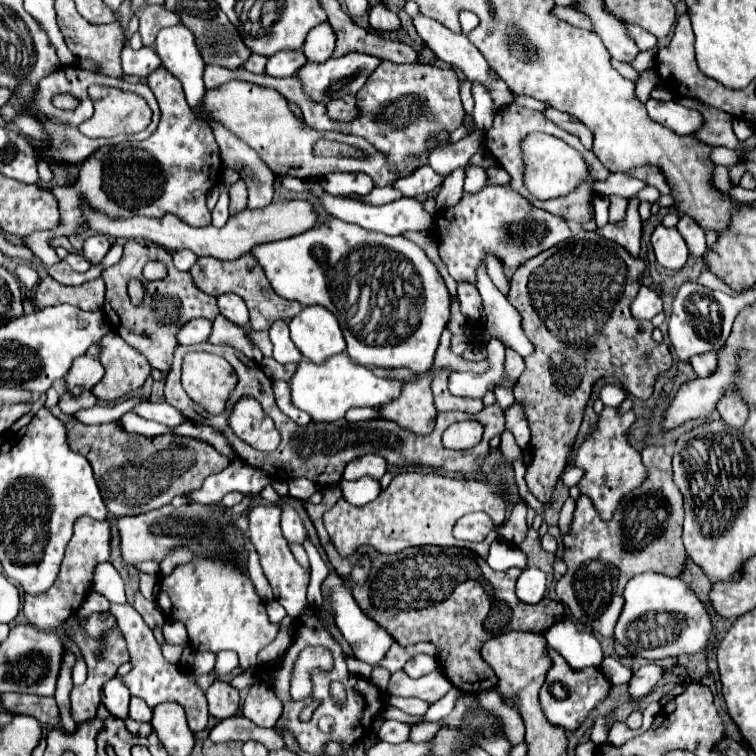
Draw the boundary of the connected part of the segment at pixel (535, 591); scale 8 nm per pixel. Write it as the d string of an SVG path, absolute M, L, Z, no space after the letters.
M524 568L516 582L516 596L520 596L526 604L540 602L546 594L546 576L538 568Z

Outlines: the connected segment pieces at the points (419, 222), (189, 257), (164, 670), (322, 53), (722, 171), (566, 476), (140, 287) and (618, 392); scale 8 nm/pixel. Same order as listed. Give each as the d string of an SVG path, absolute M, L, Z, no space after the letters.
M326 194L326 196L324 196L324 208L326 208L334 218L340 218L340 220L352 222L352 224L358 224L358 226L362 226L362 228L366 228L366 230L390 234L390 236L402 234L402 232L406 232L406 230L426 232L426 230L430 230L430 224L434 222L434 216L428 214L416 198L400 198L400 200L394 200L394 202L384 204L384 206L368 206L368 204L362 204L362 202L356 202L356 200L348 200L348 198L340 198L340 196Z
M178 250L172 254L172 260L174 260L174 266L178 270L190 270L196 262L196 254L190 250Z
M110 604L110 612L116 616L118 628L122 630L122 634L124 634L124 638L128 642L132 670L126 676L122 676L122 682L126 684L126 688L130 690L130 694L146 700L146 704L150 708L154 708L160 702L178 702L186 710L186 718L188 718L190 730L194 730L194 732L204 730L206 724L208 724L206 696L196 686L196 682L192 680L192 674L188 670L184 670L182 666L172 666L162 656L162 648L156 642L152 630L144 624L142 616L134 610L132 604Z
M322 22L308 32L302 52L308 62L326 62L334 52L334 42L336 42L336 36L330 24Z
M716 166L714 168L714 186L718 186L724 192L728 192L728 190L734 188L734 184L730 180L730 172L728 172L726 166Z
M572 466L572 468L568 468L568 470L562 474L562 480L564 480L564 484L570 488L570 486L578 484L578 482L582 480L582 476L584 476L584 470Z
M132 278L132 280L128 282L128 294L130 294L130 300L132 300L132 304L140 306L140 304L144 302L146 288L144 288L144 284L142 284L138 278Z
M606 384L600 392L600 400L604 402L604 406L610 406L610 408L616 408L620 406L620 402L626 398L624 390L618 386L618 384Z

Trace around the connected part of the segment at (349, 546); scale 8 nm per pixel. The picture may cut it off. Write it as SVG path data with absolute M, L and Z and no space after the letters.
M402 472L396 474L386 490L380 492L380 496L366 504L366 506L350 506L346 500L338 500L334 508L330 508L324 514L324 526L330 534L330 540L334 542L340 556L350 556L360 546L374 546L382 554L396 554L410 546L424 546L424 544L436 544L436 546L468 546L470 550L478 552L482 558L488 556L490 544L498 538L498 532L490 532L486 540L482 542L464 542L456 540L452 534L454 524L458 518L470 512L486 512L496 526L504 522L504 502L502 502L502 490L496 486L486 486L476 480L464 480L464 478L450 478L436 472Z

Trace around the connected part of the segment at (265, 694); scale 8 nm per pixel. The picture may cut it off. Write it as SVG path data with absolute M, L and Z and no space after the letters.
M257 681L249 688L242 714L256 726L274 726L282 714L282 702L274 696L270 686Z

